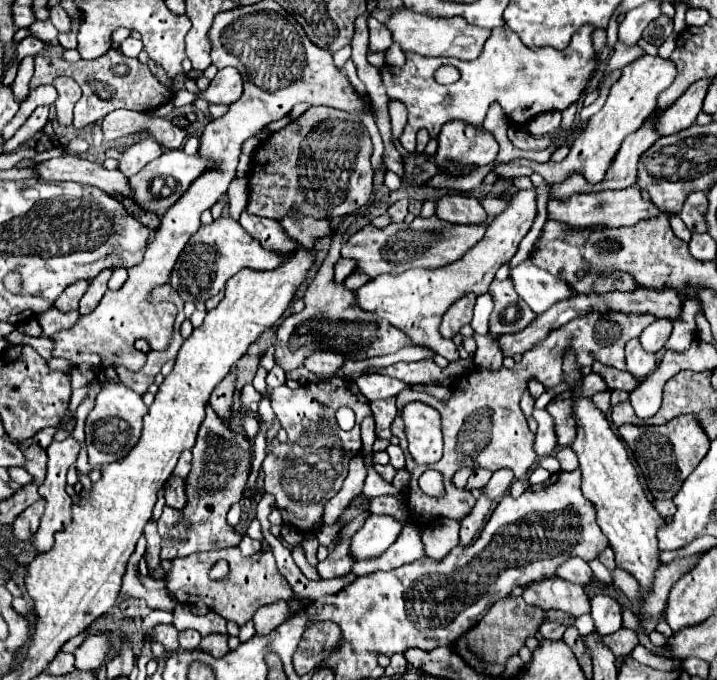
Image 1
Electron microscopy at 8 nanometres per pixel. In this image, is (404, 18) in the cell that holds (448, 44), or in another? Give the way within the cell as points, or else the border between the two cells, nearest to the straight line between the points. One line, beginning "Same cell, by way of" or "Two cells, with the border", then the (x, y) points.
Same cell, by way of (426, 26)

